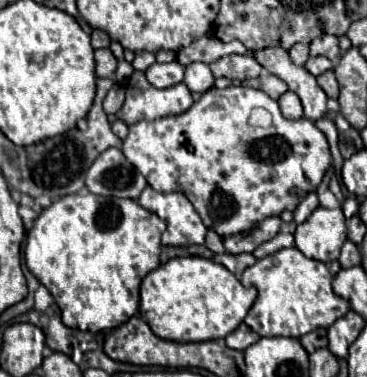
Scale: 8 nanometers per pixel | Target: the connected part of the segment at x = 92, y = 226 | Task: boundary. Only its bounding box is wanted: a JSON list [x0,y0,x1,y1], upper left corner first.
[25,192,165,332]

